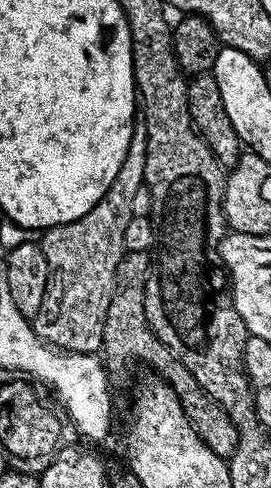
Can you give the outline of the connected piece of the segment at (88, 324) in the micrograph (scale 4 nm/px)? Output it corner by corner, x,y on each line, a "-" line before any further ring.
142,120
136,121
133,128
133,136
129,140
129,152
125,156
125,160
121,164
121,172
117,172
117,176
113,180
113,184
105,192
105,196
101,196
101,200
97,204
93,204
93,208
89,208
89,212
85,212
85,216
81,216
77,220
73,220
69,224
57,224
49,227
48,230
42,231
41,245
45,252
45,260
49,264
50,276
47,278
47,291
45,292
45,300
41,300
41,308
37,312
37,316
33,320
33,325
37,336
42,338
48,346
53,346
57,350
66,350
68,354
93,354
102,351
103,348
103,333
105,332
105,320
109,312
109,300
113,300
113,288
115,287
115,273
117,272
117,264
121,264
124,256
125,244
125,227
128,226
129,220
136,213
135,197
138,196
139,190
144,189
145,183
143,177
145,176
145,148
147,147
147,133
145,132
145,124

